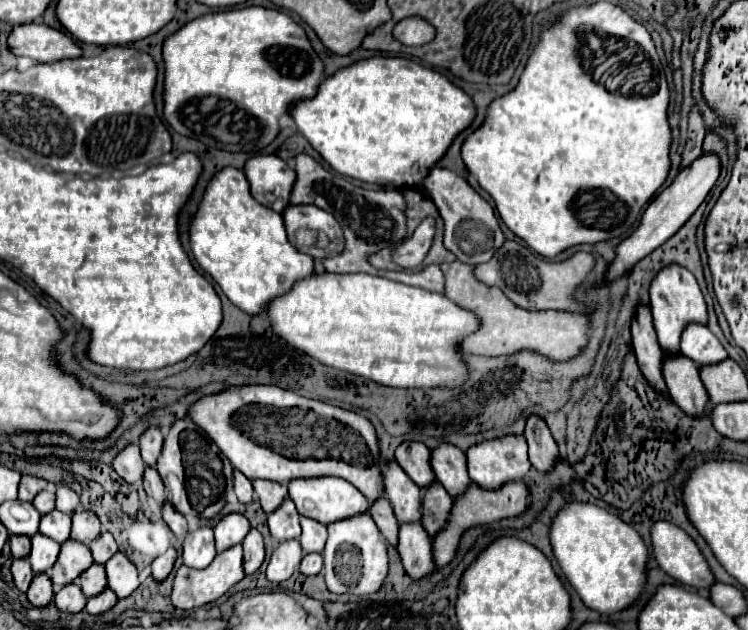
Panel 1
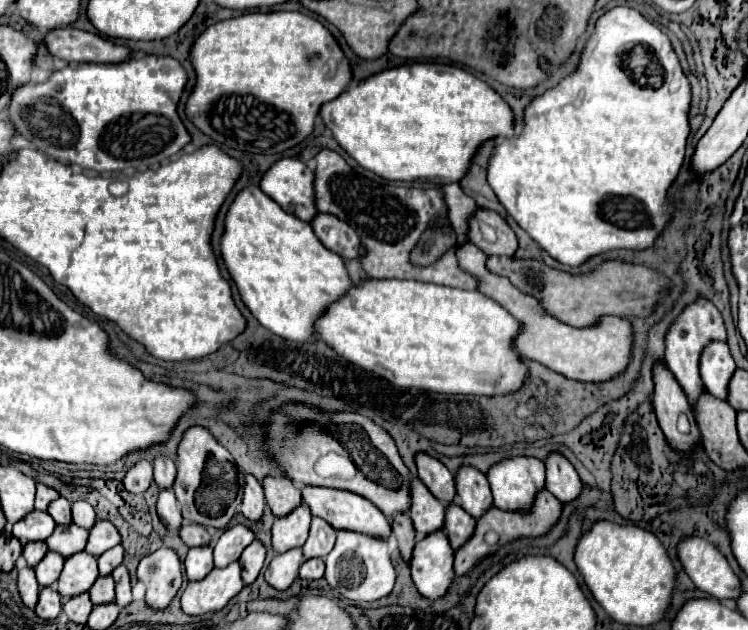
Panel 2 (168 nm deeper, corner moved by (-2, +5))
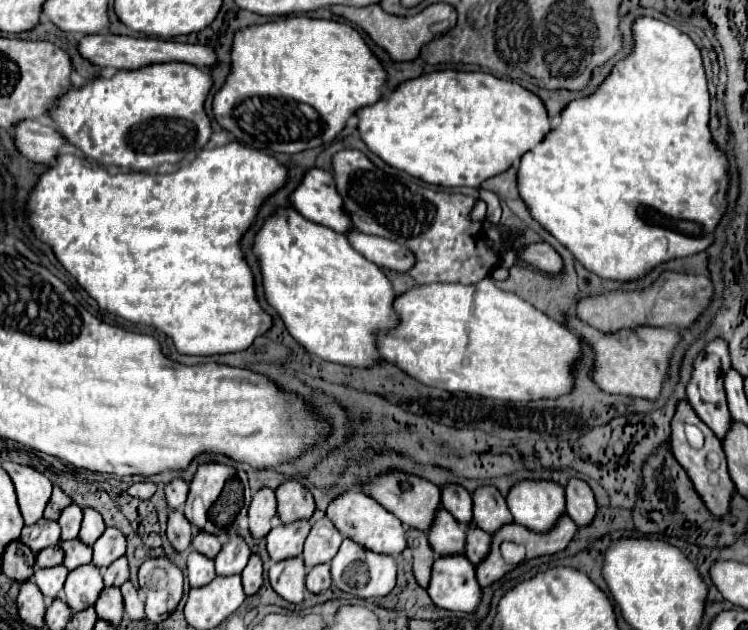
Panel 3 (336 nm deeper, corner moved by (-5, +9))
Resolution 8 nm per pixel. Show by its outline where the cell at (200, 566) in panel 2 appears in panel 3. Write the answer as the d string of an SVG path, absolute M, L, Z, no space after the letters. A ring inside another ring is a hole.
M198 552L188 554L188 584L190 588L202 588L204 584L210 584L216 578L216 572L212 568L212 560L206 556L200 556Z

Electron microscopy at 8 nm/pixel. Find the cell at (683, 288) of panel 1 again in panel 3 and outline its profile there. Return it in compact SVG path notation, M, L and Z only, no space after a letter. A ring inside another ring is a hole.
M714 340L706 346L706 354L698 356L694 362L694 374L688 384L688 400L690 406L694 408L696 416L716 434L718 440L724 440L726 434L730 432L732 426L732 416L728 412L728 402L726 402L726 392L724 392L724 376L730 368L730 356L728 356L728 346L724 340Z

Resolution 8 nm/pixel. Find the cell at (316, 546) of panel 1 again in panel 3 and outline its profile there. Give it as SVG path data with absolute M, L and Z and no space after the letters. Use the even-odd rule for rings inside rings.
M322 518L318 520L312 530L310 530L310 536L306 538L306 544L304 544L304 564L306 568L314 568L318 564L326 564L330 562L340 544L342 544L344 536L334 528L334 524L328 520L328 518Z

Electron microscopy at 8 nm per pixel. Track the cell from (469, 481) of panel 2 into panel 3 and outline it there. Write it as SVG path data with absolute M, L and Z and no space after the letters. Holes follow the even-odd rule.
M492 486L478 488L472 500L474 500L474 524L484 532L494 534L502 526L514 522L504 496L496 488Z

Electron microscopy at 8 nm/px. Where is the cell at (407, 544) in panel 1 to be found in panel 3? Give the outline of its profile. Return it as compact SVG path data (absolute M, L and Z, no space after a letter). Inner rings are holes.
M448 556L448 560L436 560L432 568L432 580L428 586L428 594L438 608L454 610L454 612L476 612L482 600L482 588L476 580L476 568L468 562L466 556Z

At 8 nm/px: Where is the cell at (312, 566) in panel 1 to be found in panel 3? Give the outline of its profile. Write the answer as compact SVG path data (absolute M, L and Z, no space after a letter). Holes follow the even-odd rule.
M320 564L316 568L312 568L308 572L308 578L306 578L306 588L312 592L312 594L320 594L324 590L328 590L332 586L332 578L330 578L330 564Z

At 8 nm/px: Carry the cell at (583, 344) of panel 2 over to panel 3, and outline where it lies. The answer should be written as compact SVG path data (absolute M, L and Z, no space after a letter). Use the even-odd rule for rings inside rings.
M568 316L566 324L578 336L586 338L592 344L592 348L596 350L594 380L598 382L598 386L604 392L624 394L624 396L632 396L632 398L646 398L646 400L656 400L660 396L660 390L668 378L670 356L680 342L678 330L642 326L642 328L636 328L636 332L626 330L626 332L618 332L618 334L604 334L604 332L596 332L590 326L584 326L574 316Z

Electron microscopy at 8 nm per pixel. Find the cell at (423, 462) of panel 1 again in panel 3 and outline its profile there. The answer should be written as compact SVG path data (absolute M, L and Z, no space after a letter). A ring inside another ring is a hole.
M444 486L442 488L442 506L464 526L474 522L472 516L472 496L462 486Z

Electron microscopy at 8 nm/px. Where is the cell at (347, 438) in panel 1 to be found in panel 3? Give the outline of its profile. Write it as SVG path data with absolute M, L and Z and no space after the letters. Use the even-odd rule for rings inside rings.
M400 472L386 474L372 484L364 484L362 490L370 492L370 496L376 502L380 502L384 508L388 508L388 512L392 512L396 518L400 518L402 524L416 528L416 530L422 530L422 532L430 530L430 526L434 524L436 512L442 506L440 488L434 486L432 482L428 482L428 480L422 480L422 478L412 476L412 474L400 474Z

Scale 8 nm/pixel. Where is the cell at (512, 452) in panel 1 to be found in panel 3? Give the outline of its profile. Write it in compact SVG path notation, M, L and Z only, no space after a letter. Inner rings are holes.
M518 482L506 502L514 522L532 532L552 530L560 516L566 514L564 488L554 482Z

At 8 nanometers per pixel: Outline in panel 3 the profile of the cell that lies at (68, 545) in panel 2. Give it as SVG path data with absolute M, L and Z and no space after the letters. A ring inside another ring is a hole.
M78 538L68 540L68 542L60 542L60 546L66 552L64 566L68 568L68 572L72 572L72 568L80 568L82 564L92 562L92 548L84 548L84 544L80 544Z

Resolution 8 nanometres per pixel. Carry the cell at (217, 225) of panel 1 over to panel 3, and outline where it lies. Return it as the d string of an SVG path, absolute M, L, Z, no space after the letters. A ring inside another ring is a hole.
M280 208L258 232L254 252L262 266L262 282L270 306L276 308L288 332L308 352L320 356L322 360L354 368L372 368L384 362L376 342L380 332L400 326L400 316L394 310L394 300L398 294L382 268L356 252L344 234L336 234L326 226L314 224L296 210Z

